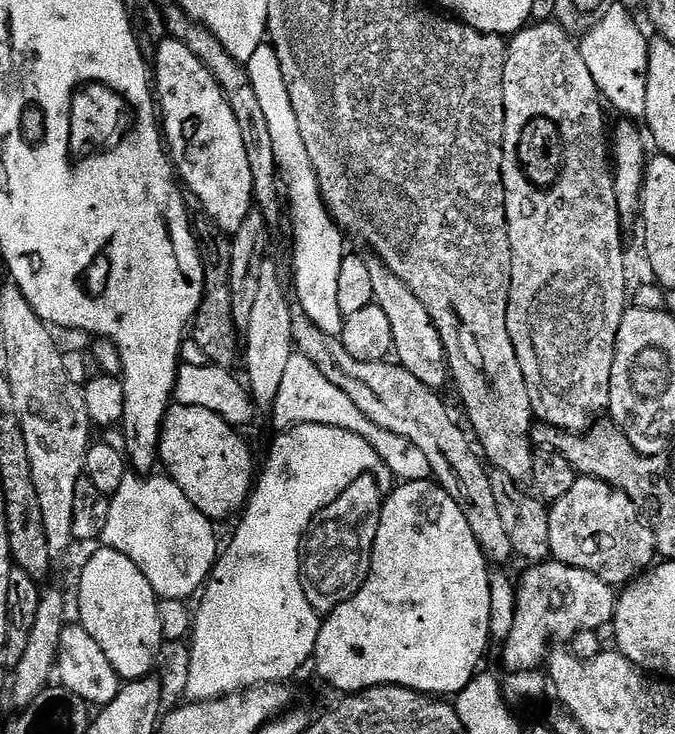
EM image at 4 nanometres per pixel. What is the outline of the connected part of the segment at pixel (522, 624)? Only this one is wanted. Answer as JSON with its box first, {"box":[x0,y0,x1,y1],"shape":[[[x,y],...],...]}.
{"box":[502,562,618,672],"shape":[[[541,562],[528,569],[524,590],[522,586],[516,593],[513,629],[502,644],[506,669],[517,672],[531,672],[547,661],[548,639],[570,642],[579,632],[594,632],[603,624],[613,623],[618,599],[613,585],[569,564]]]}

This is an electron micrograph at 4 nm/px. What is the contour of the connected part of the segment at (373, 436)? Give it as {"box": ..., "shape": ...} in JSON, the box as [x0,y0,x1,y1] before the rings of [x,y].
{"box":[275,354,431,481],"shape":[[[294,354],[286,366],[286,374],[282,374],[280,390],[275,397],[276,420],[281,429],[287,430],[296,427],[297,424],[322,424],[334,426],[338,429],[350,430],[371,442],[377,457],[384,460],[387,466],[403,481],[425,480],[431,477],[429,460],[417,456],[411,444],[393,432],[382,430],[378,425],[370,422],[368,418],[350,398],[334,386],[315,364],[299,354]]]}

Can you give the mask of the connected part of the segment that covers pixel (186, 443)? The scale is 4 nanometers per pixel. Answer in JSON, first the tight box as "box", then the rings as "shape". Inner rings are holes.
{"box":[159,404,254,522],"shape":[[[181,404],[169,407],[160,428],[159,459],[163,471],[184,492],[189,502],[212,522],[224,520],[247,505],[254,491],[252,452],[223,416]]]}

